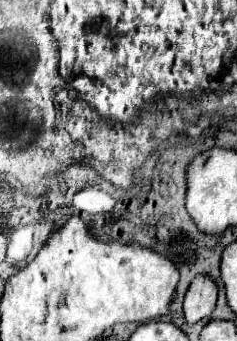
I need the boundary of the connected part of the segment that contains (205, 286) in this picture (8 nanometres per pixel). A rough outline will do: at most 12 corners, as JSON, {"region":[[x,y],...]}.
{"region":[[196,275],[186,299],[188,323],[198,323],[216,307],[218,285]]}

